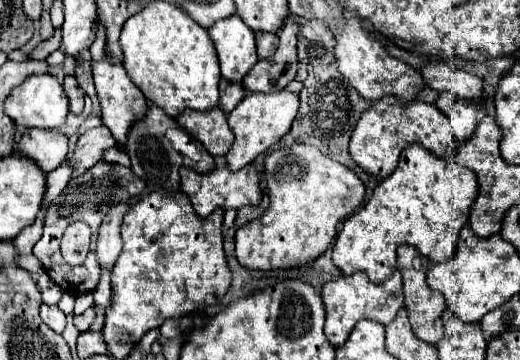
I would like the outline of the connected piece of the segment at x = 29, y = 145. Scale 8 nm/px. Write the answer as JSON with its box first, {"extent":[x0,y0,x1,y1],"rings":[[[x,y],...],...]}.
{"extent":[18,128,68,172],"rings":[[[28,128],[18,142],[18,152],[38,162],[44,172],[50,172],[66,160],[68,136],[60,130]]]}

